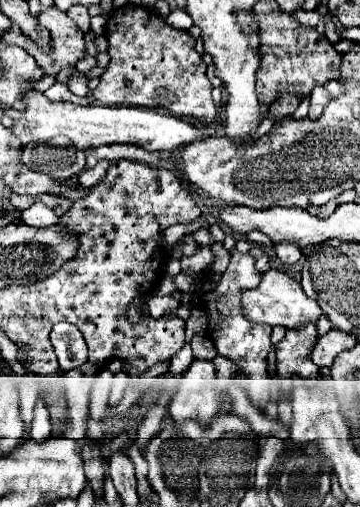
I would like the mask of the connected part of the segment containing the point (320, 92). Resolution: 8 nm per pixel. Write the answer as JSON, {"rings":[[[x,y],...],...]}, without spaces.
{"rings":[[[316,87],[316,89],[312,91],[312,95],[310,95],[308,117],[310,117],[310,119],[320,117],[320,115],[322,115],[322,109],[324,109],[328,103],[330,103],[328,91],[326,91],[324,87]]]}

